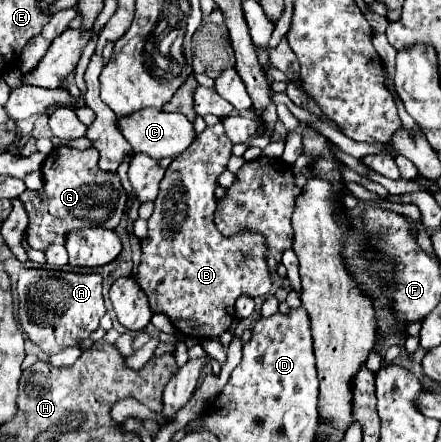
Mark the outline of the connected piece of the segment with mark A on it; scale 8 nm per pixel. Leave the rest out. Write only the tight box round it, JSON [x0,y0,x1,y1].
[16,267,106,357]

